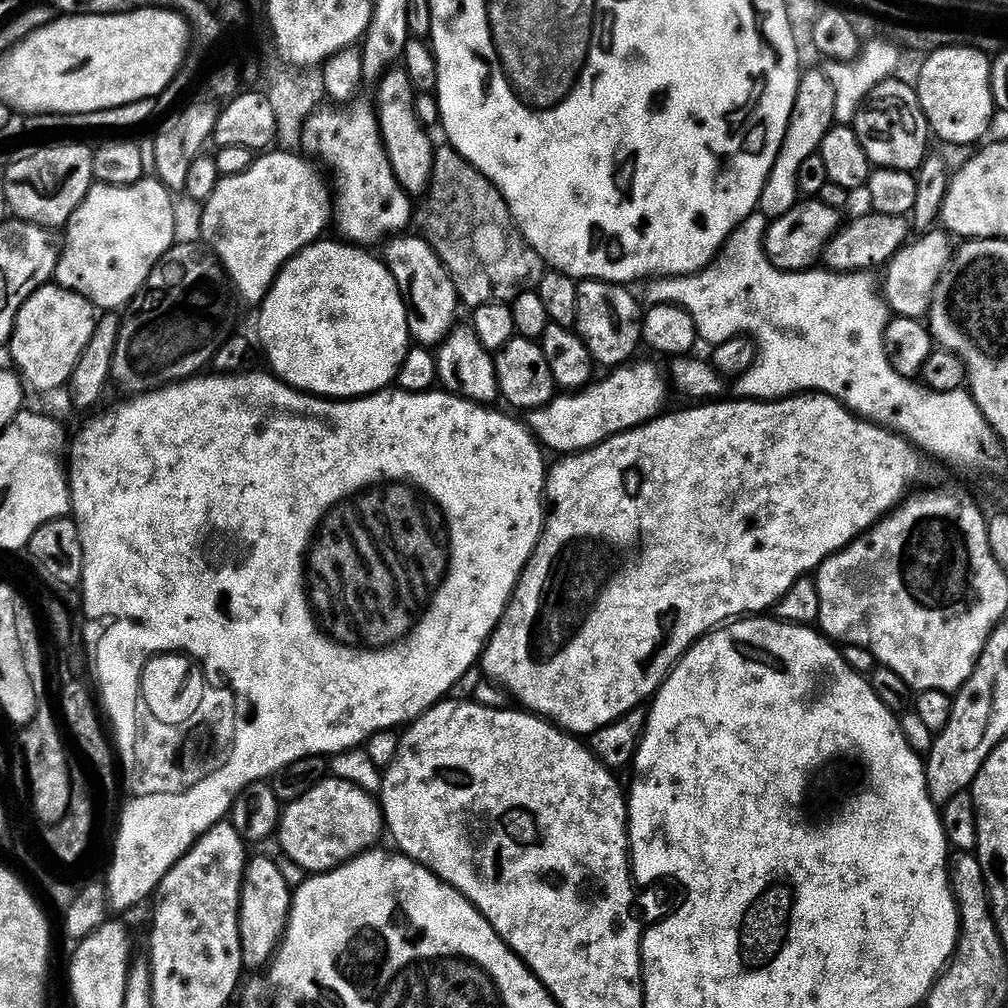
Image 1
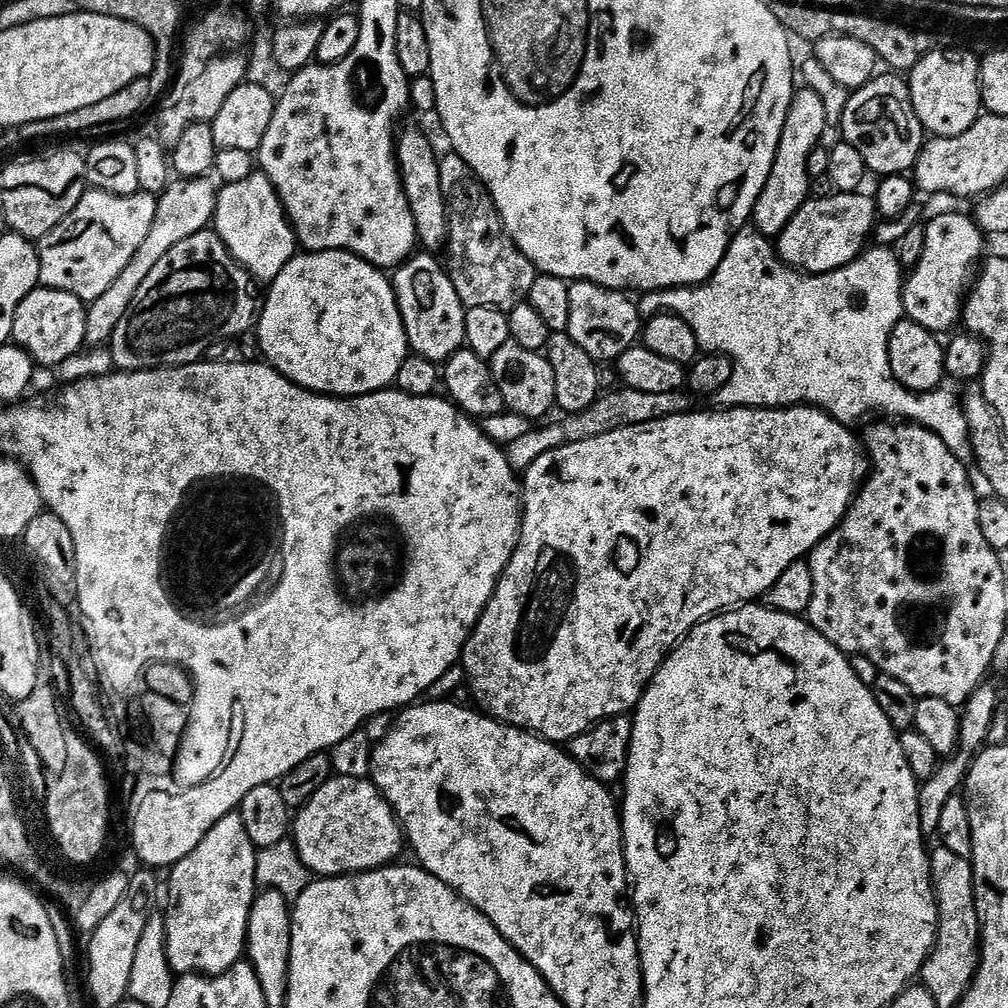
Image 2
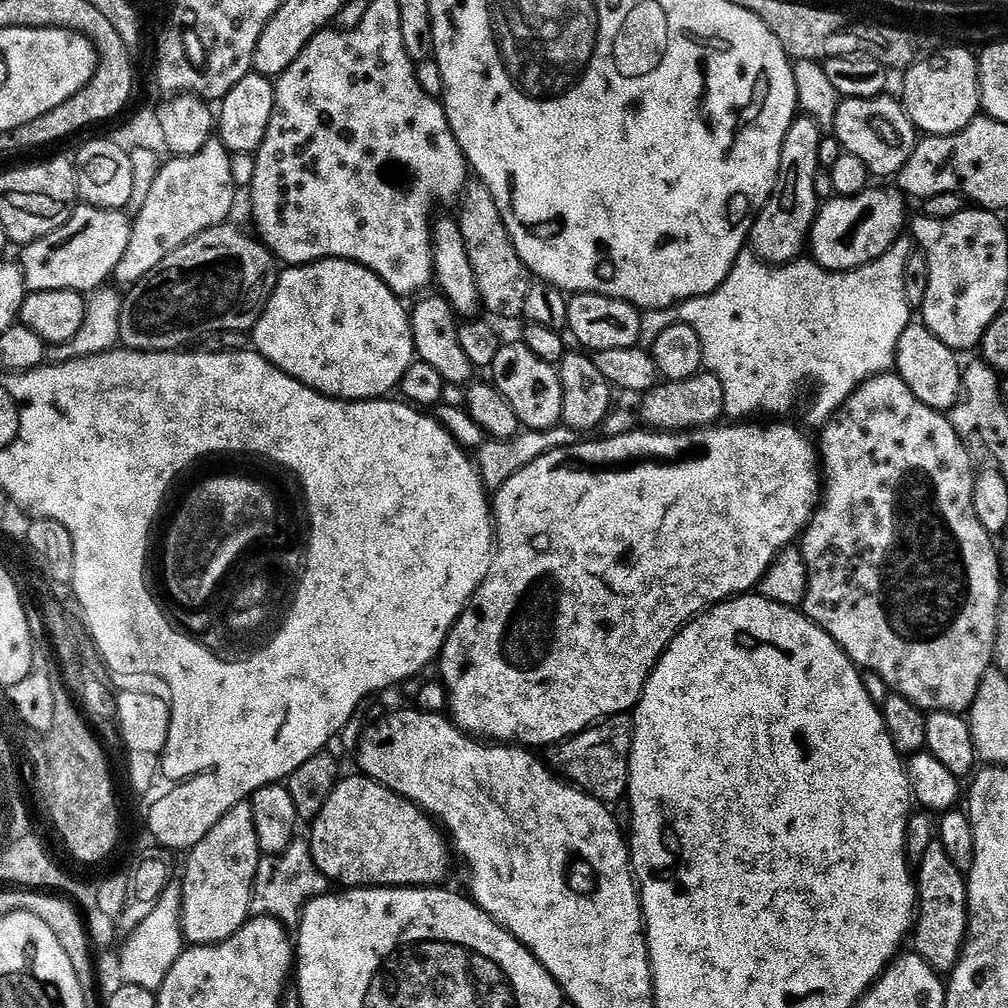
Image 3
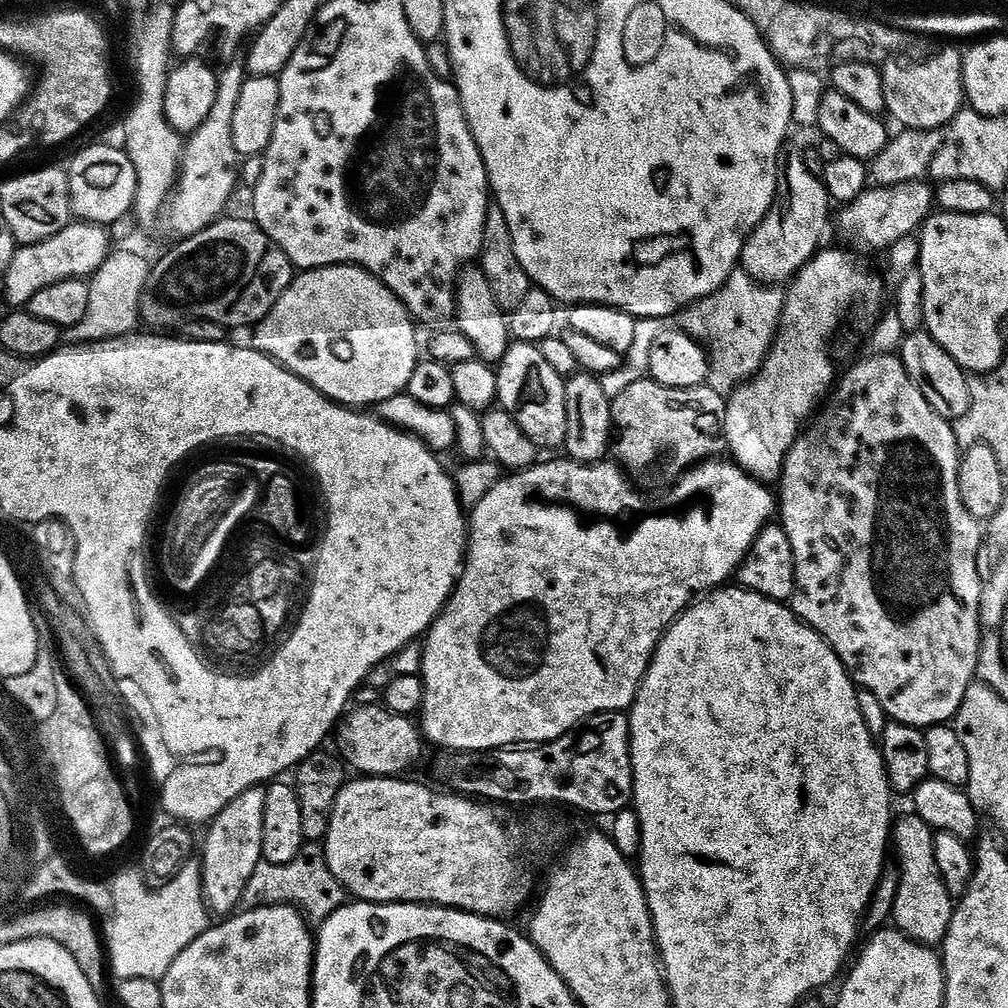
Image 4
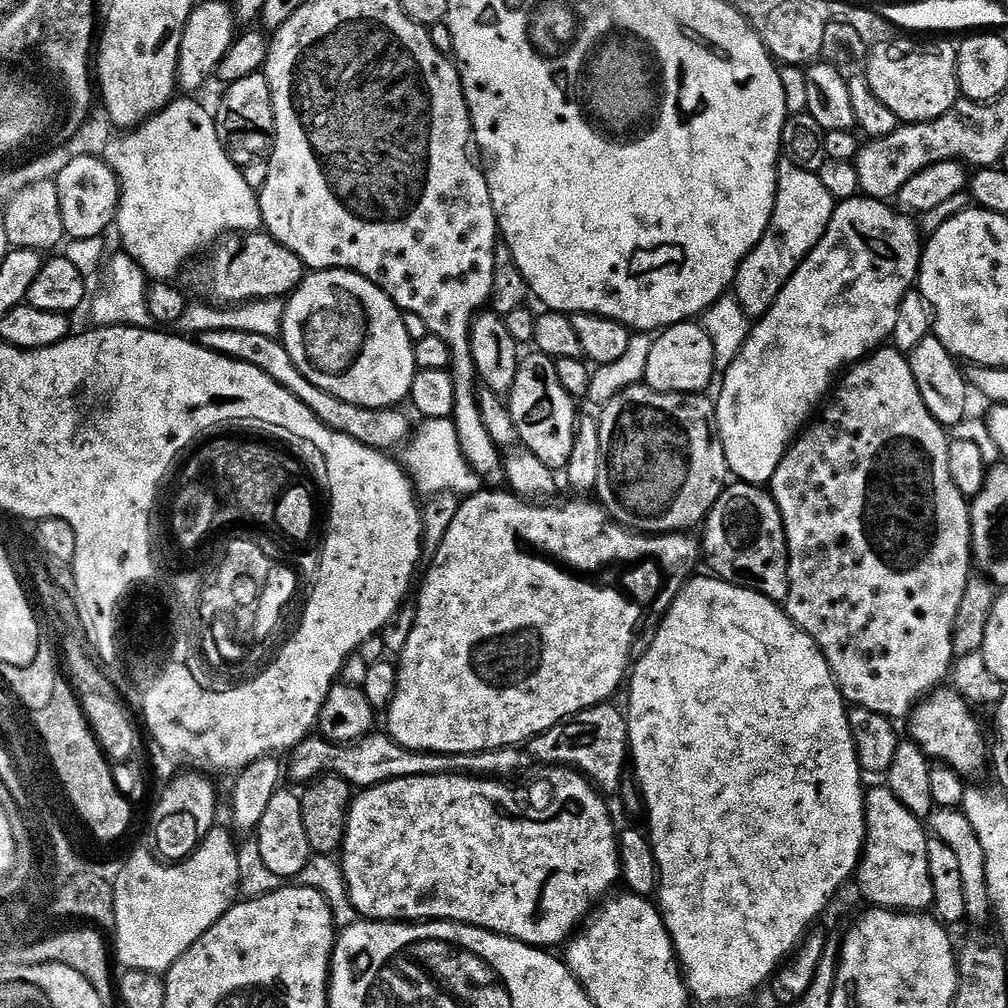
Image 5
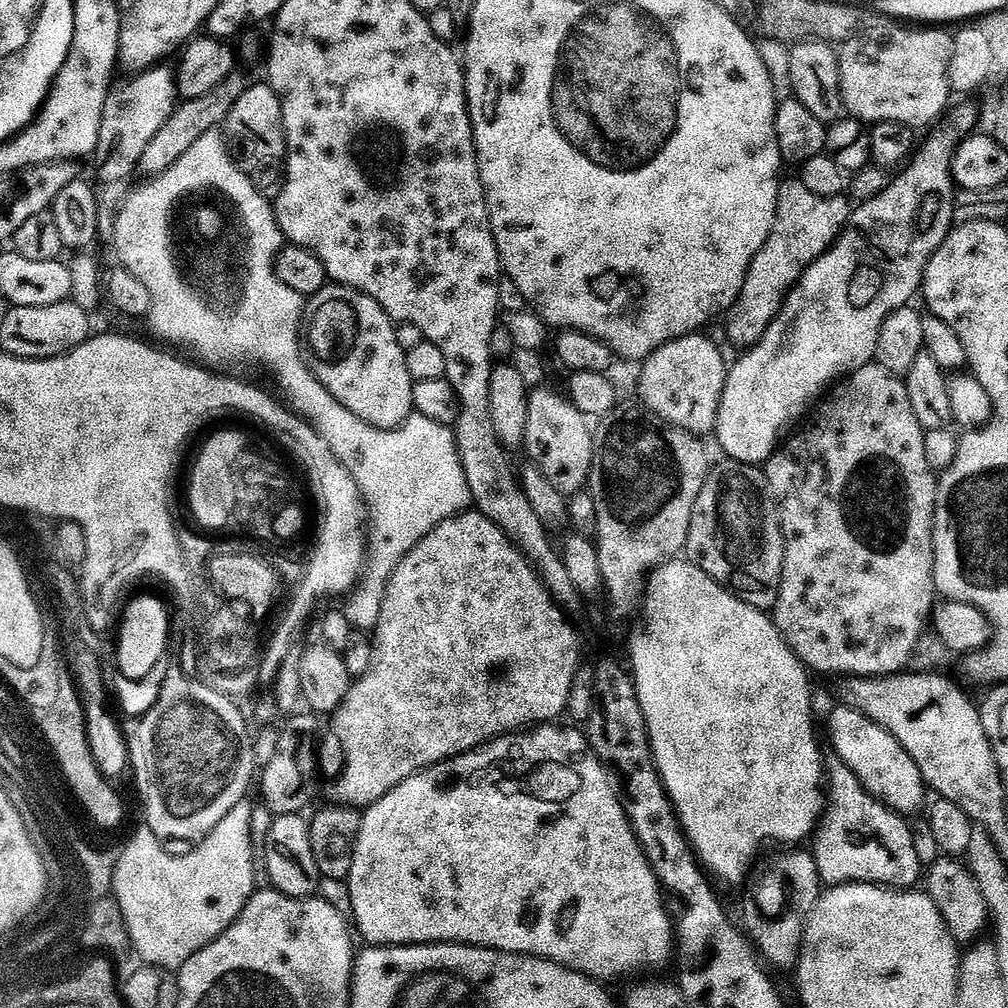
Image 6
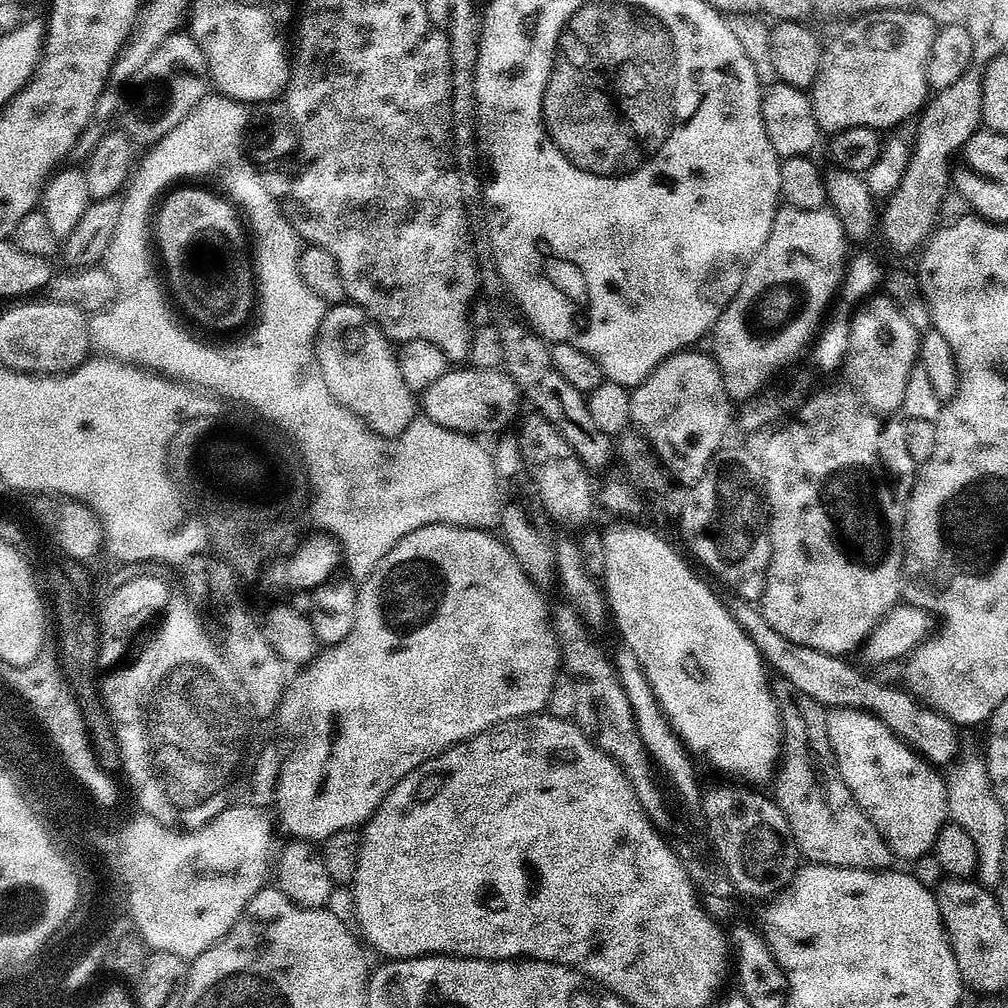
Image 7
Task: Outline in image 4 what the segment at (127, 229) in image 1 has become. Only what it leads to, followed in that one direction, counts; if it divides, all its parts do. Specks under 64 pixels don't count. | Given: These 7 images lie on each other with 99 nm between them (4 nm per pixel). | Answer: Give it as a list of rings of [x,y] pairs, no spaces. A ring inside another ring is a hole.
[[[83,222],[67,224],[61,232],[42,242],[17,247],[8,272],[2,278],[4,296],[13,309],[23,309],[38,290],[46,290],[46,286],[54,286],[54,282],[91,278],[109,253],[110,232],[107,227]]]

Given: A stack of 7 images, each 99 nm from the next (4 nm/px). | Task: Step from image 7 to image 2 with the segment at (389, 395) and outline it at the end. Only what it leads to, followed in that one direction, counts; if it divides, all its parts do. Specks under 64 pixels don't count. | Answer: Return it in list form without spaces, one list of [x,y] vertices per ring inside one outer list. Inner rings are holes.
[[[304,252],[292,257],[282,274],[271,281],[268,292],[268,301],[262,304],[262,311],[258,316],[258,333],[260,332],[260,348],[264,351],[263,359],[271,364],[276,371],[284,375],[287,380],[293,380],[297,386],[307,392],[315,392],[337,398],[355,398],[368,396],[372,392],[383,392],[389,386],[395,385],[396,375],[402,366],[402,362],[410,354],[407,331],[404,329],[402,314],[396,301],[393,281],[381,269],[375,268],[370,262],[366,262],[361,256],[352,252]]]

